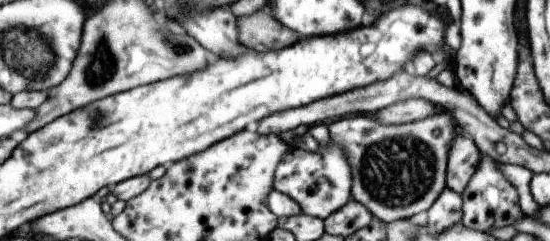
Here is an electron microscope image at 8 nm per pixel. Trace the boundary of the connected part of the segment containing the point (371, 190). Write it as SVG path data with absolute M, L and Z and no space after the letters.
M435 106L435 115L411 121L405 124L383 125L375 121L371 115L357 114L351 117L340 117L326 123L330 141L341 147L349 169L351 169L351 200L360 203L373 218L383 223L395 219L409 218L419 211L429 209L429 206L439 197L445 185L445 170L449 143L453 139L457 121L449 111Z

